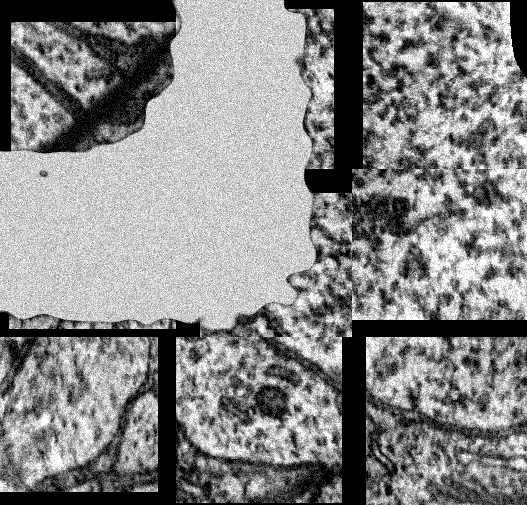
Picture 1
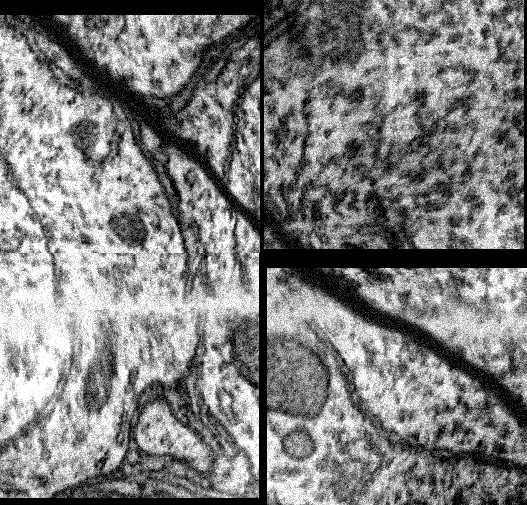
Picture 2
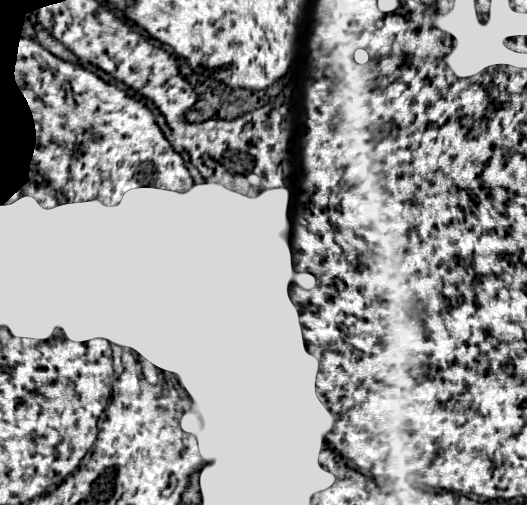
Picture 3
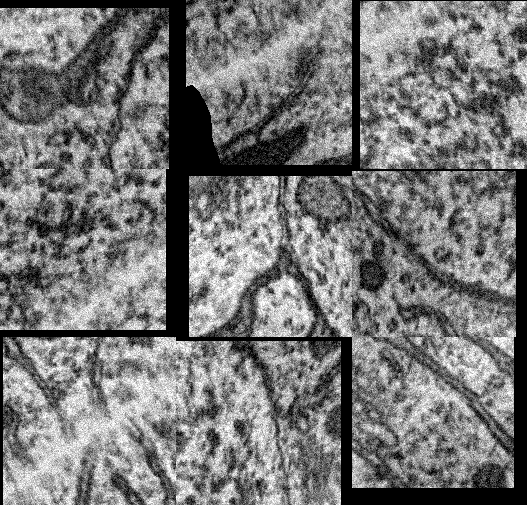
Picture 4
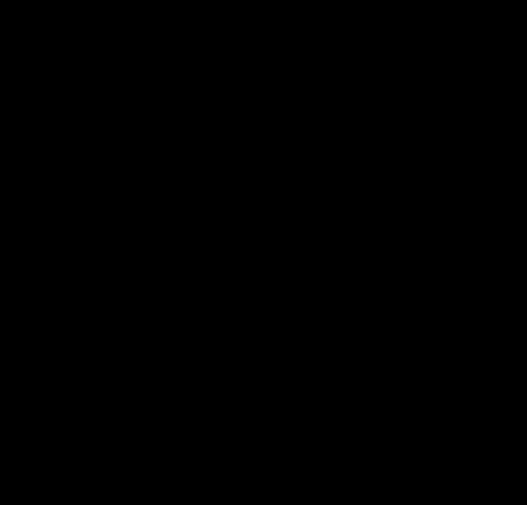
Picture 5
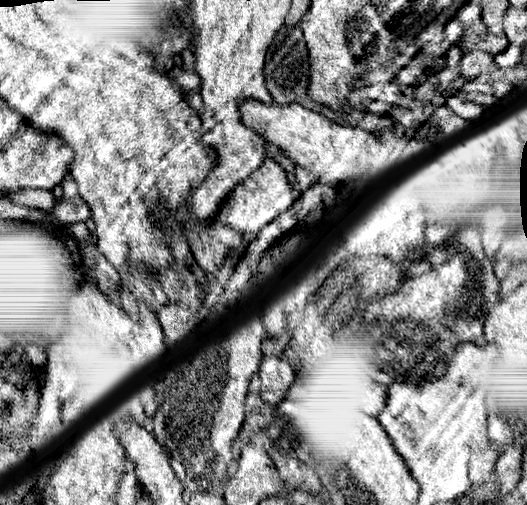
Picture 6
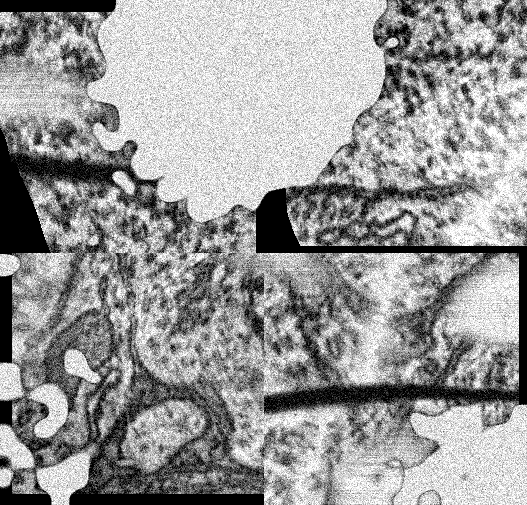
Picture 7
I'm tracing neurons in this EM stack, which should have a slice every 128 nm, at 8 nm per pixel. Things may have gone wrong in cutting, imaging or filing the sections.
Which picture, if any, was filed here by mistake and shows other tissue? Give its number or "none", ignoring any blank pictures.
6

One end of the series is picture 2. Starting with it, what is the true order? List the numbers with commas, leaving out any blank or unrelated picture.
2, 7, 3, 4, 1

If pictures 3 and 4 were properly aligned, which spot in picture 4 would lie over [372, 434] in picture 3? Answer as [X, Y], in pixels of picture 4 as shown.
[443, 228]

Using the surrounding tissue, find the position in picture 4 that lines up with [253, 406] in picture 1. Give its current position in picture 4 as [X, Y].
[362, 287]

